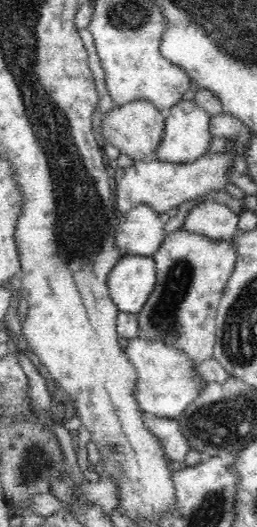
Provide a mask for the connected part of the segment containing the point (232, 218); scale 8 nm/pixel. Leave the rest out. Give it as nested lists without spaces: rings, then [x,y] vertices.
[[[205,201],[191,209],[182,228],[189,233],[200,233],[213,241],[230,241],[239,233],[239,215],[229,206],[217,201]]]

